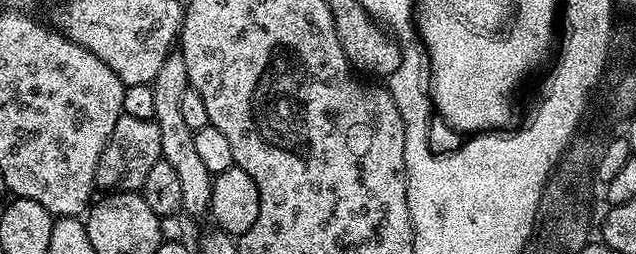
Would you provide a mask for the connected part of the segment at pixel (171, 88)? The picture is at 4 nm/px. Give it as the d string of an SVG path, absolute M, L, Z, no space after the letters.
M175 50L165 58L161 70L157 70L154 80L150 83L153 90L153 110L155 111L155 125L157 130L161 130L161 159L169 162L173 170L178 174L181 181L181 202L183 212L186 215L199 216L208 211L211 206L212 193L211 182L213 174L205 170L205 165L193 143L194 132L189 130L183 117L182 103L184 101L185 90L191 87L189 74L185 70L185 58L182 52Z

